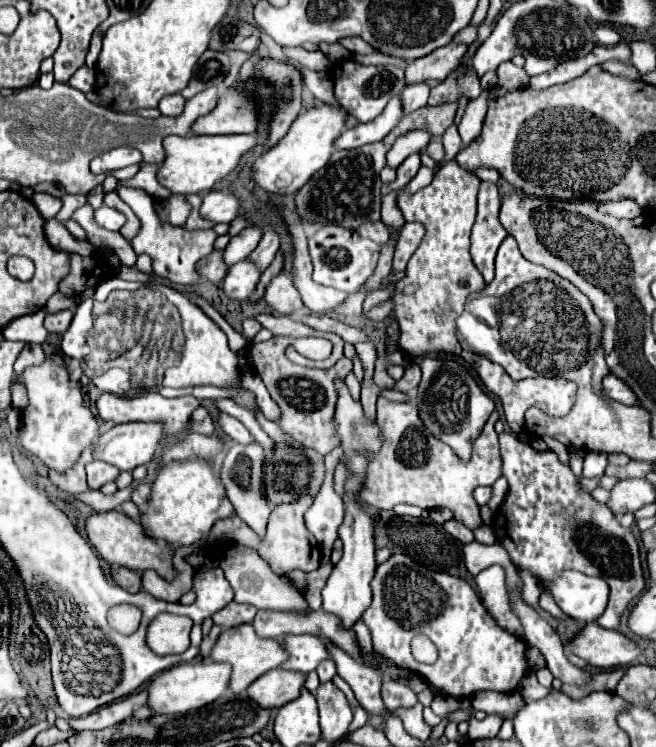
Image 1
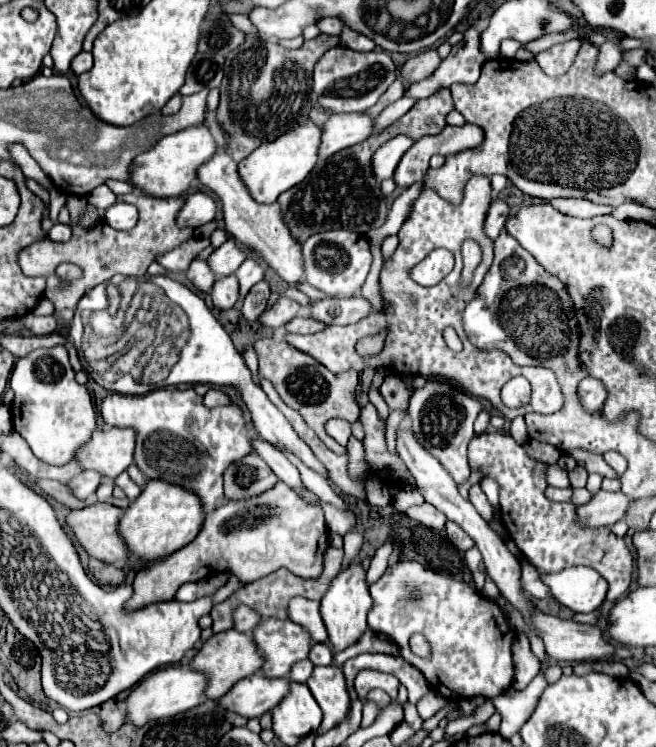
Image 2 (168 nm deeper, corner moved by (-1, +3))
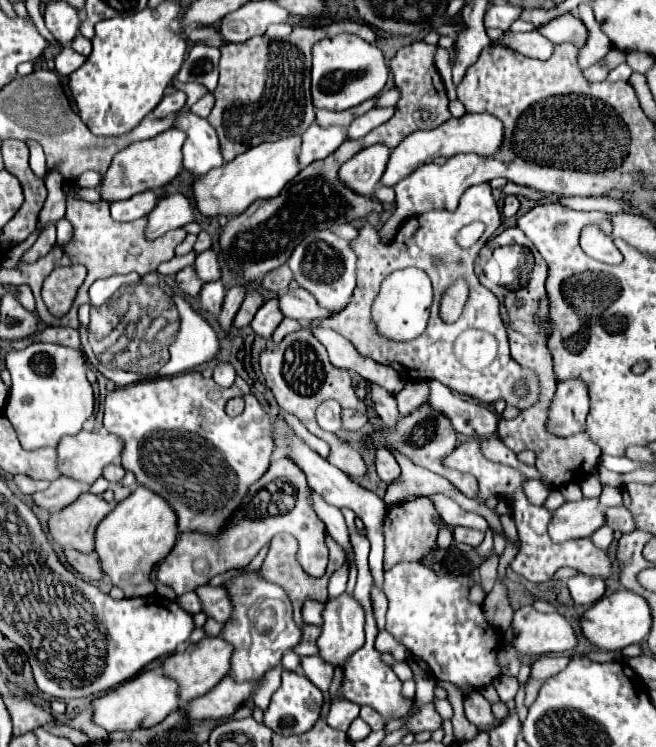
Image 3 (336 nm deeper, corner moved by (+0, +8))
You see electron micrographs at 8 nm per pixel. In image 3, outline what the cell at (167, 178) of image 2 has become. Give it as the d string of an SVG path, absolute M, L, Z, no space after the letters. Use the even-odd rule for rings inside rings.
M169 128L155 138L143 140L143 142L133 142L125 150L117 152L113 156L111 166L101 178L101 186L97 188L101 194L101 200L105 202L117 202L117 200L127 200L143 190L155 190L163 188L169 184L181 170L181 146L185 142L185 134L181 130Z

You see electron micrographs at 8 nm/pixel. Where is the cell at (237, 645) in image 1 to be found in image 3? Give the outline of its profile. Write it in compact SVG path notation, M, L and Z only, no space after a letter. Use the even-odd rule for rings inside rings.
M205 636L201 642L189 644L185 652L171 654L169 658L165 658L163 674L167 678L173 678L179 684L179 700L189 702L193 698L199 698L203 694L207 694L221 678L225 678L229 674L231 654L233 654L233 646L223 642L221 636L217 636L217 638Z

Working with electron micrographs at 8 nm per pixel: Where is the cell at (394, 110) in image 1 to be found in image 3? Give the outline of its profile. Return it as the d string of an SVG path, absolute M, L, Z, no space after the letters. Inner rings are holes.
M317 124L309 126L301 136L301 150L297 154L301 168L329 156L343 144L343 140L347 140L343 128L319 128Z

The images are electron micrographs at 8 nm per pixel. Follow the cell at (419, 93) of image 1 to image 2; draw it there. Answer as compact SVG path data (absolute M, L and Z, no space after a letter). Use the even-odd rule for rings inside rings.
M402 97L402 99L398 99L394 105L388 105L388 107L378 115L378 129L376 129L376 131L382 131L382 129L386 129L388 125L392 125L392 123L394 123L396 119L400 119L406 111L410 111L416 101L418 101L418 99L414 99L414 97Z

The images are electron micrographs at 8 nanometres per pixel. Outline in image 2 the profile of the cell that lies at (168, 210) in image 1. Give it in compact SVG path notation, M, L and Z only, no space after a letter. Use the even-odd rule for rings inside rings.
M130 193L130 195L123 195L122 199L126 203L138 207L138 223L129 231L117 231L110 227L103 218L96 223L96 226L86 231L80 227L79 219L86 207L87 199L81 195L69 194L65 205L71 217L72 239L68 243L54 243L50 239L44 239L44 241L38 241L36 245L28 245L26 249L22 249L18 253L18 265L20 265L22 273L26 273L30 277L36 277L36 275L48 277L44 297L54 303L56 315L64 323L72 321L76 305L88 289L92 289L104 281L110 281L114 275L144 277L148 265L154 261L154 257L158 253L174 249L176 245L180 245L182 241L192 237L192 233L194 233L192 227L178 225L178 213L186 201L184 197L162 199L162 197L152 197L146 193ZM64 261L78 265L82 269L82 277L78 277L74 281L64 281L64 279L56 277L54 269Z

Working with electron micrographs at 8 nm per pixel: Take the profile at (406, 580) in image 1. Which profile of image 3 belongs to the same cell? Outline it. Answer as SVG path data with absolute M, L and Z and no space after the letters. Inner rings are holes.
M399 562L391 570L385 572L385 596L389 600L389 610L387 610L387 632L403 644L413 656L423 658L433 676L437 680L451 682L455 686L473 686L473 688L483 688L495 678L499 678L501 668L497 664L497 652L501 646L501 638L497 628L493 628L483 614L483 608L479 604L471 604L467 600L469 588L461 586L459 580L443 574L435 574L421 562Z

